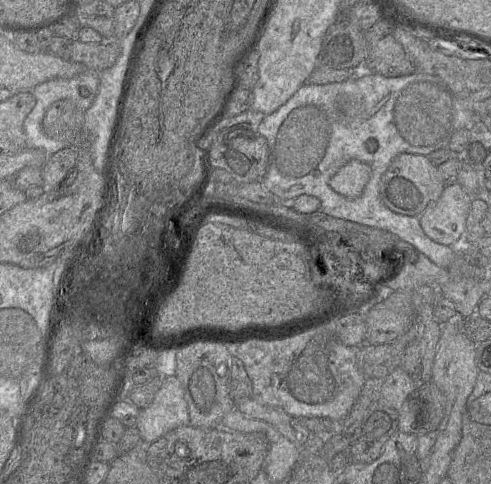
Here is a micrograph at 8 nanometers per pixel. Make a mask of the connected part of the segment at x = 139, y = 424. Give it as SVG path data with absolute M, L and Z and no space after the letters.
M175 375L163 377L152 403L140 410L135 427L142 440L150 444L183 425L189 425L183 388Z

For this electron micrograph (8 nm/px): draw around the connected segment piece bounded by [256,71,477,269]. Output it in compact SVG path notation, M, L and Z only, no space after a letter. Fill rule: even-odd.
M417 71L400 77L364 72L358 78L324 85L306 82L285 104L275 112L265 115L258 127L256 133L265 139L268 151L268 166L260 183L279 200L295 199L301 195L314 196L321 202L319 212L388 231L409 243L439 267L447 269L456 256L455 249L429 238L420 225L419 217L390 210L381 198L381 179L399 154L427 156L440 148L448 147L456 131L470 129L475 121L475 113L461 105L439 78ZM351 160L359 160L371 167L369 182L362 195L354 199L338 194L329 184L333 175Z

